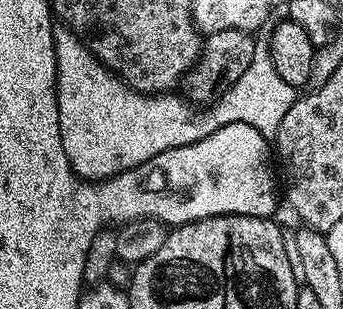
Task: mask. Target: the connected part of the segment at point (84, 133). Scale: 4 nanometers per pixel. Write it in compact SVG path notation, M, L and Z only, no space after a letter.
M269 17L265 20L265 24L254 35L255 51L253 52L253 60L249 60L249 68L245 68L245 72L235 82L227 87L224 94L219 95L214 102L204 105L202 108L192 107L186 101L175 102L175 94L168 92L165 94L141 94L138 90L132 90L126 82L117 74L111 73L102 62L98 62L95 55L88 50L87 45L80 40L77 35L66 28L59 28L55 31L55 95L57 96L57 112L59 113L59 127L61 128L61 144L65 144L65 156L69 156L69 164L73 168L73 172L78 174L80 178L86 178L88 182L101 182L115 175L125 172L134 166L145 164L145 160L149 160L153 156L157 156L161 152L165 152L169 148L181 148L193 144L197 140L201 140L205 136L209 136L213 132L217 132L217 128L225 128L225 124L249 124L253 128L257 128L257 132L261 132L264 136L273 136L279 131L279 122L285 116L285 112L289 112L289 108L293 108L297 97L296 87L285 84L285 80L281 80L281 76L277 76L277 68L273 68L271 60L271 33L275 27L276 19Z

